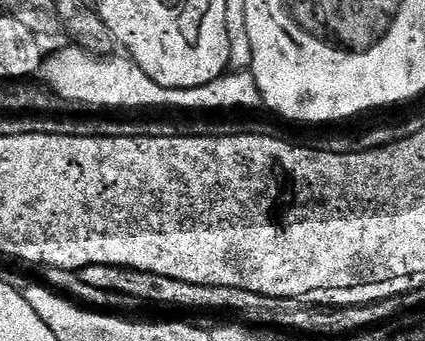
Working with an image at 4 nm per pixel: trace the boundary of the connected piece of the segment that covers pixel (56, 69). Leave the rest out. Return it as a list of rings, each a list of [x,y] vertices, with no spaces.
[[[66,44],[43,59],[40,76],[45,87],[65,100],[85,103],[95,108],[148,108],[172,106],[184,110],[228,110],[230,108],[260,108],[263,96],[251,71],[227,72],[204,86],[168,88],[160,86],[128,56],[112,54],[98,57],[84,49]]]

